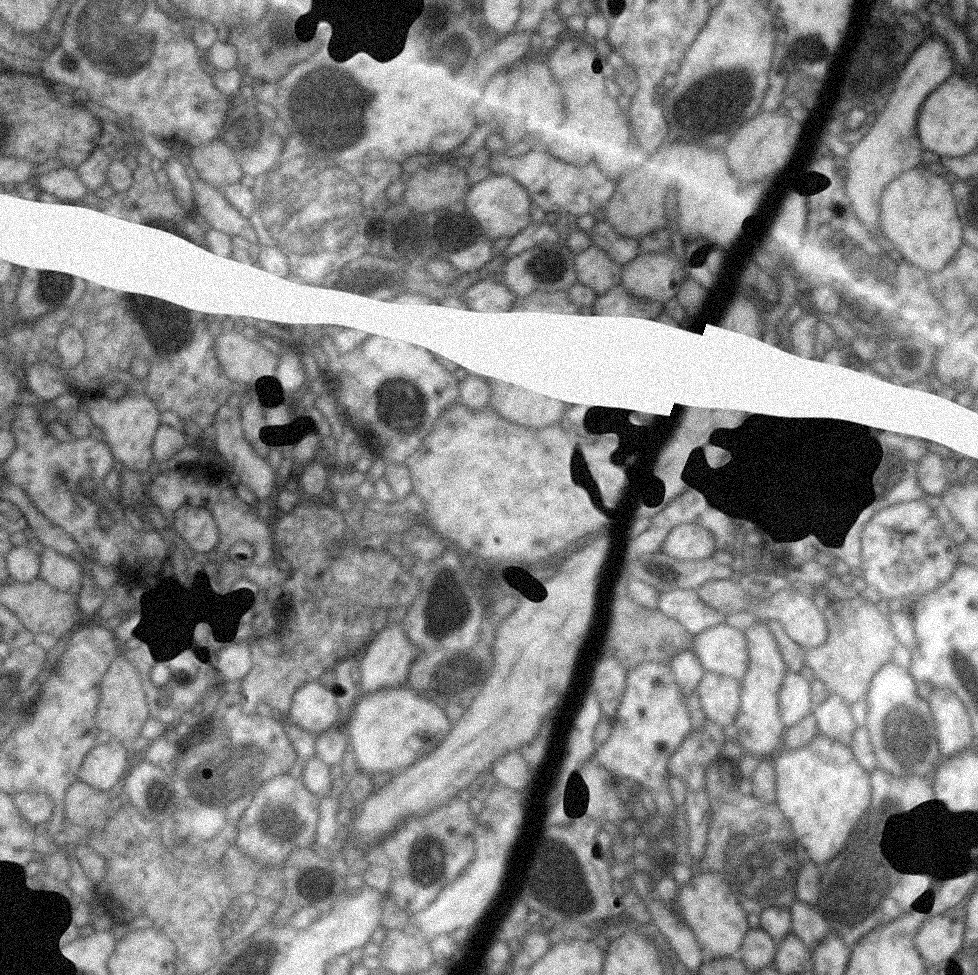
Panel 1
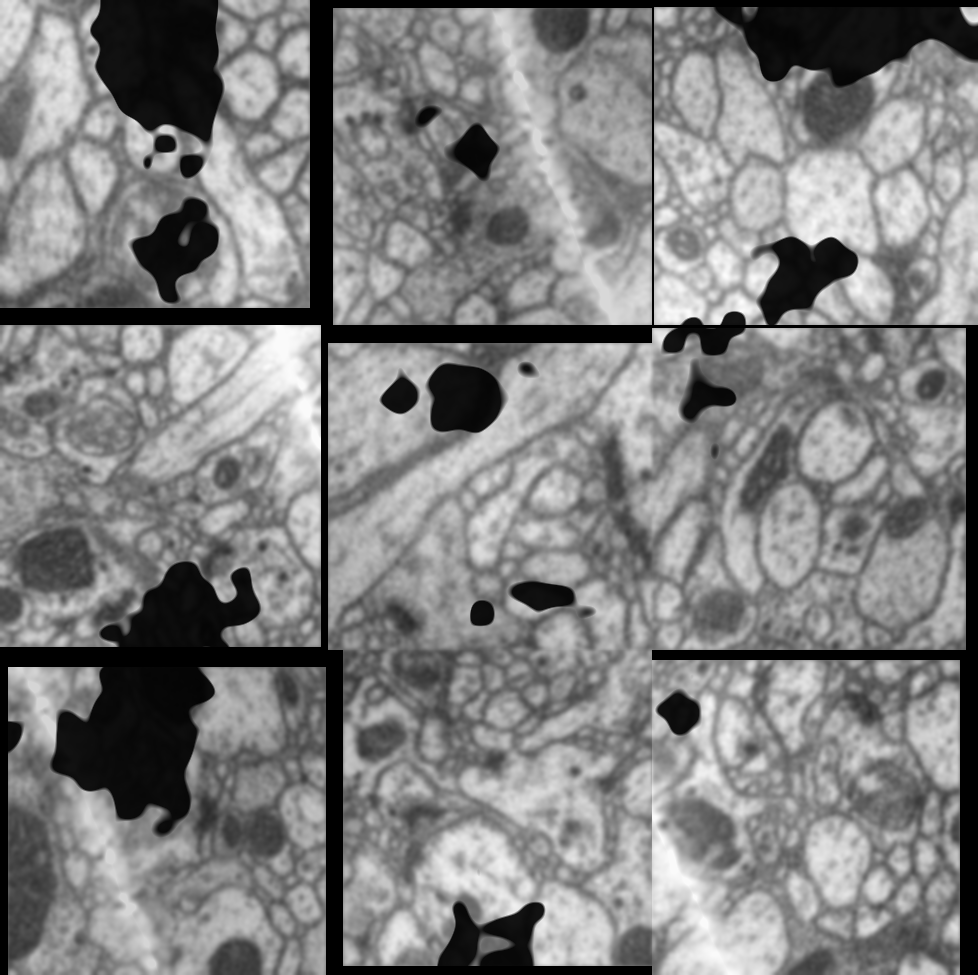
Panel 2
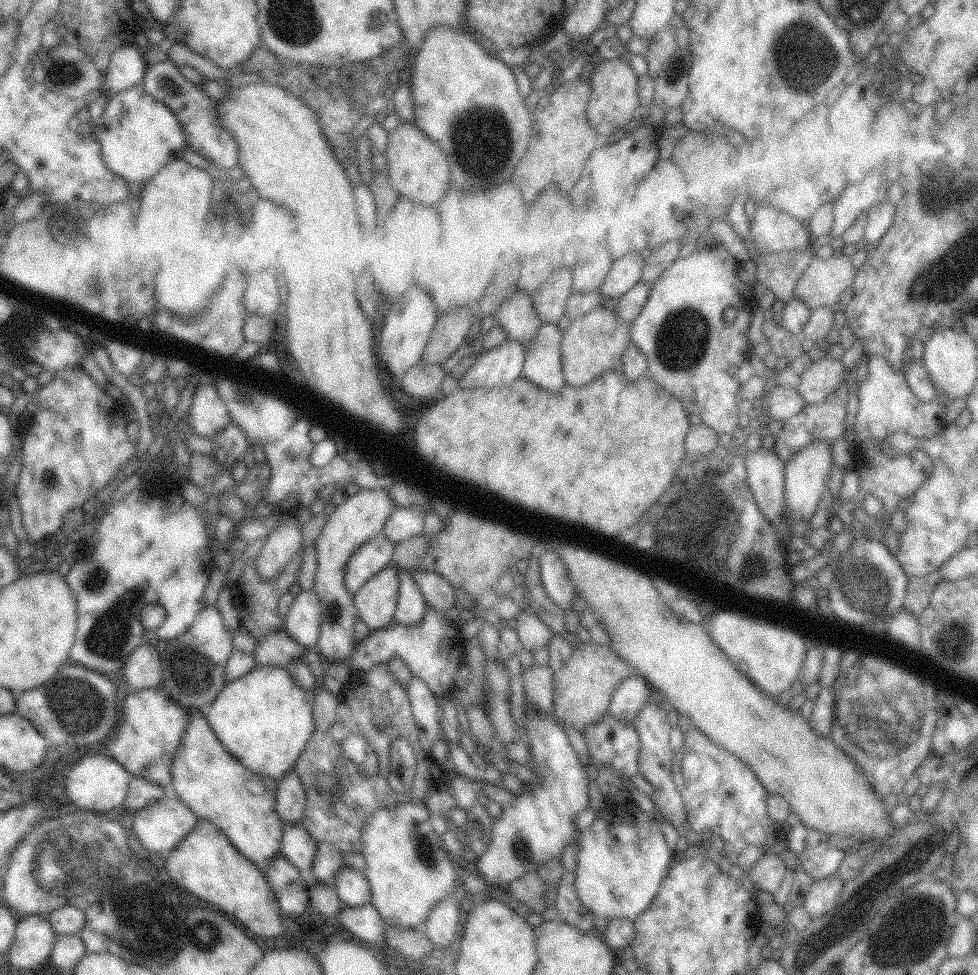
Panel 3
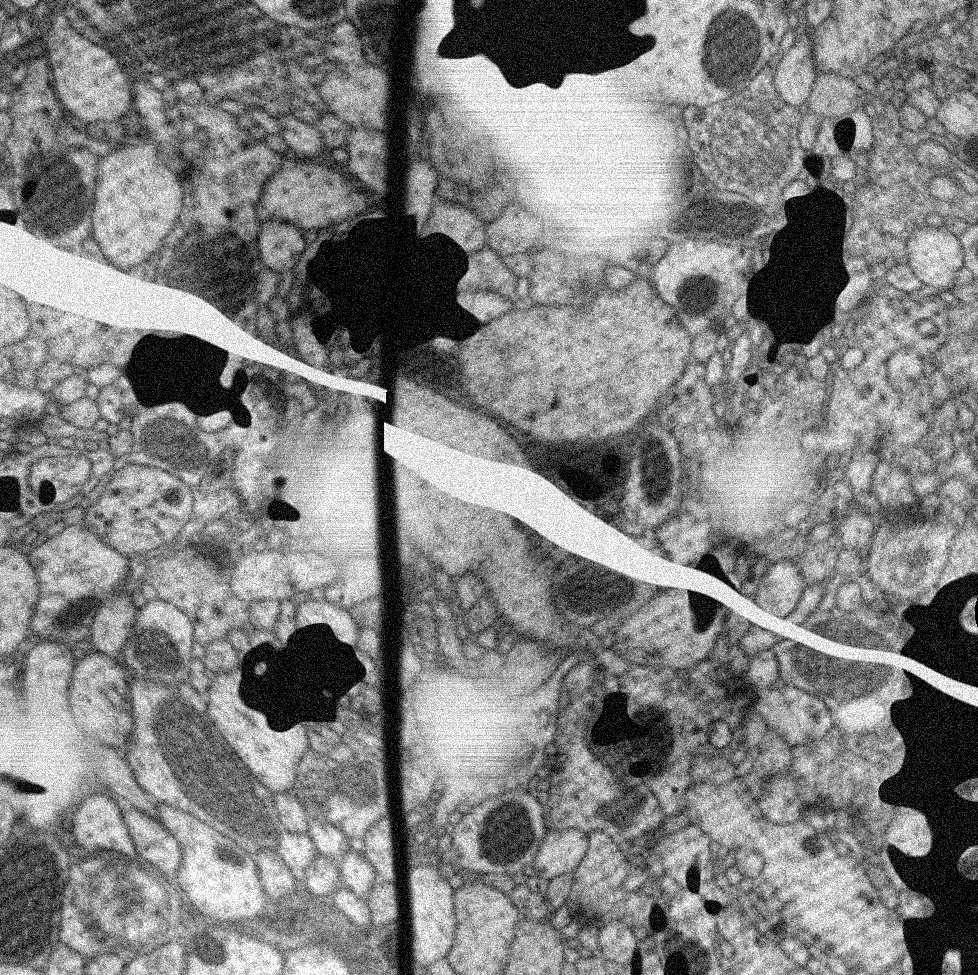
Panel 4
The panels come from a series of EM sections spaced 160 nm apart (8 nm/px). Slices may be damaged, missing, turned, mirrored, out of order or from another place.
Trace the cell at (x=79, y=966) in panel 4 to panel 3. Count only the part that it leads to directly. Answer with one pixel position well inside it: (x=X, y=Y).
(x=34, y=940)

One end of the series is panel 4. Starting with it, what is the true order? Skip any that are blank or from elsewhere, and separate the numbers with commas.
4, 1, 2, 3

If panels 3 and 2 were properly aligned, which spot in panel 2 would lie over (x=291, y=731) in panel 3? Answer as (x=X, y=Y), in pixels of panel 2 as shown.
(x=930, y=755)

